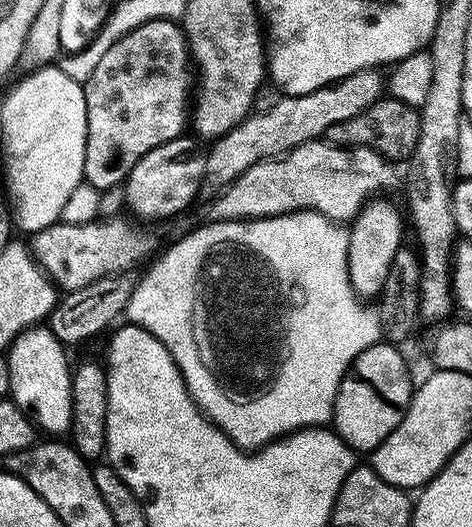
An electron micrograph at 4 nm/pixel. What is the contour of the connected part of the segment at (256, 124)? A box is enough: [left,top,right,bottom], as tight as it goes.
[204,69,385,192]

